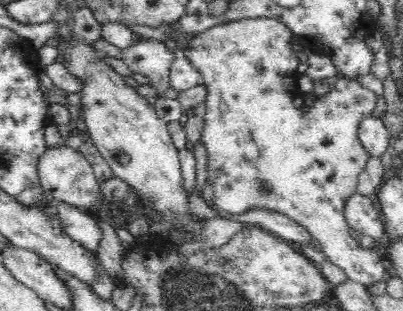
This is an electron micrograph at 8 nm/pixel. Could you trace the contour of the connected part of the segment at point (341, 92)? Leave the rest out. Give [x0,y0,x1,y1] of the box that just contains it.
[182,17,386,286]

